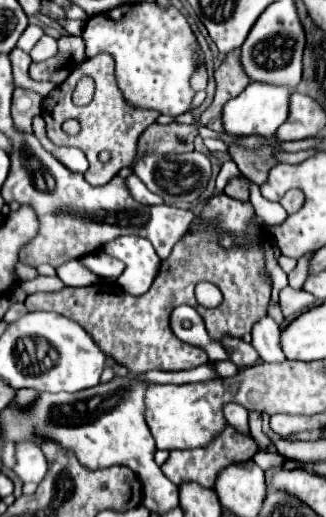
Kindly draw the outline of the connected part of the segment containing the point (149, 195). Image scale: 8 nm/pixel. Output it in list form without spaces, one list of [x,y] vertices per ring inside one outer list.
[[[131,174],[131,176],[127,178],[127,186],[129,186],[131,196],[133,196],[137,202],[141,202],[141,204],[163,204],[163,198],[157,196],[157,194],[153,194],[135,174]]]

